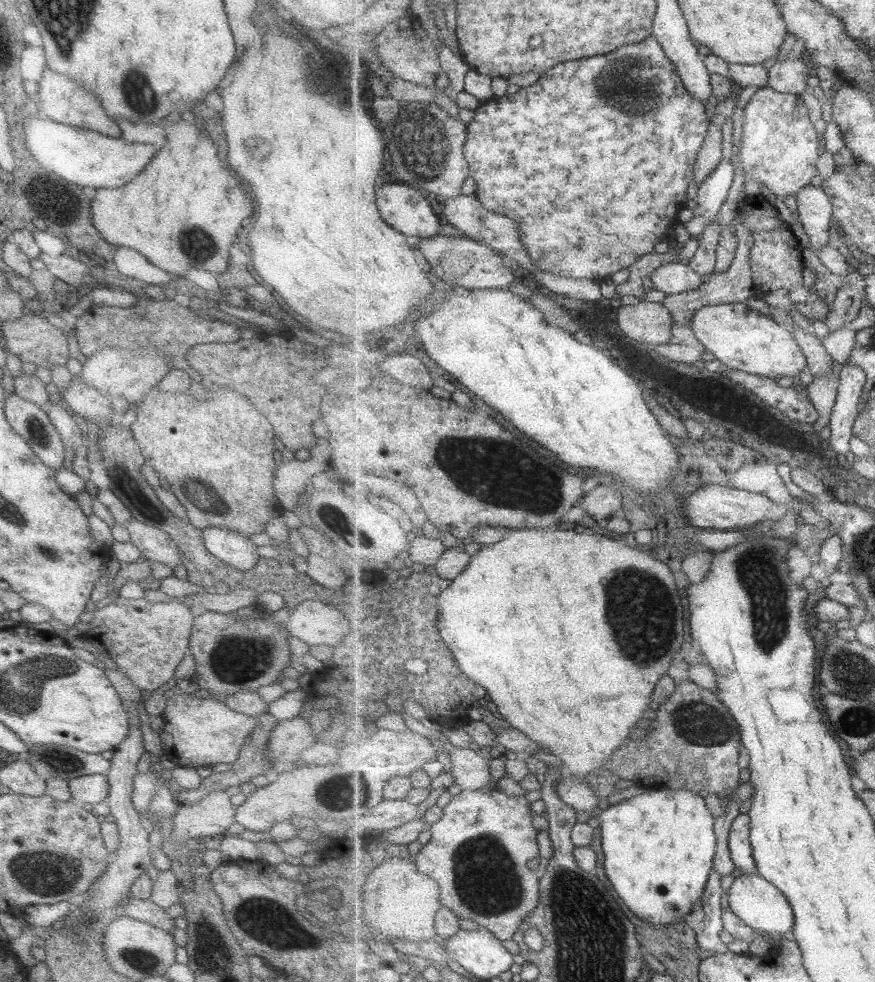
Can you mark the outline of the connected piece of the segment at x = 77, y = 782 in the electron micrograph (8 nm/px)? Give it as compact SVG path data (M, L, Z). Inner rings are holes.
M89 774L68 781L71 800L78 804L104 802L108 795L108 782L104 774Z

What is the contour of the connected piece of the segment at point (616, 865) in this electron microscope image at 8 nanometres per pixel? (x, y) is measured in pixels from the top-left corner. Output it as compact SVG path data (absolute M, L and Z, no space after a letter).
M660 788L657 790L650 790L643 792L637 796L629 799L623 799L619 803L613 806L609 806L605 811L599 811L597 813L597 819L600 822L601 830L601 844L604 852L604 872L608 877L608 880L619 894L620 898L645 922L651 924L675 924L679 920L683 920L685 916L689 916L693 912L693 908L697 906L697 902L702 900L703 895L706 893L706 884L710 880L711 871L714 869L714 860L716 850L718 849L718 838L715 832L716 818L711 814L711 811L706 805L704 794L698 791L691 791L689 789L675 789L675 788Z

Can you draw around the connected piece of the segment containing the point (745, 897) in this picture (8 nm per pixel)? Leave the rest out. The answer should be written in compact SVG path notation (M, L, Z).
M759 872L745 873L734 879L729 891L729 907L738 917L759 933L773 938L773 945L779 945L785 939L779 936L785 932L793 932L795 917L793 907L787 897L774 884L763 878Z

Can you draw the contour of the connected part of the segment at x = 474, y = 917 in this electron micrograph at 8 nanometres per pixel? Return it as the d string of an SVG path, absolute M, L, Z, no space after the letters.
M495 782L488 784L487 787L477 791L461 791L459 795L452 797L451 801L443 809L443 816L429 827L431 830L431 839L421 849L420 854L416 858L418 871L421 874L430 876L439 883L441 892L440 899L442 906L448 908L459 919L467 919L476 922L480 927L485 927L491 931L499 940L511 940L515 936L515 932L519 930L519 926L523 924L525 918L529 918L531 912L535 910L535 906L540 901L540 878L529 869L529 862L532 859L538 859L540 856L540 848L538 843L539 830L533 828L533 820L531 820L531 802L523 797L509 797L507 790L503 790L503 786L496 786Z

